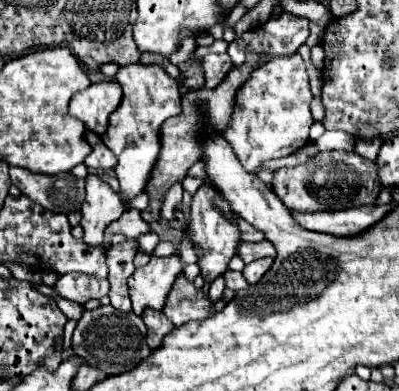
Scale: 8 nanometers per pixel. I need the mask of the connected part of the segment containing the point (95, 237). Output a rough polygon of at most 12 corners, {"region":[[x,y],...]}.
{"region":[[88,174],[84,242],[102,246],[106,226],[124,212],[120,196]]}

